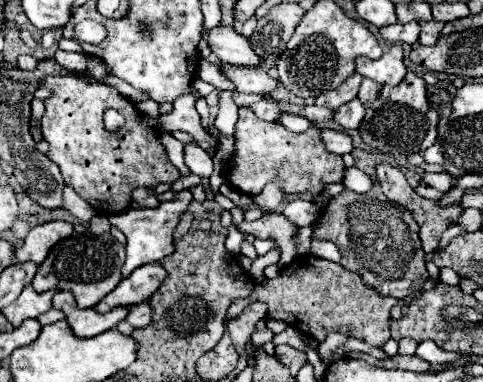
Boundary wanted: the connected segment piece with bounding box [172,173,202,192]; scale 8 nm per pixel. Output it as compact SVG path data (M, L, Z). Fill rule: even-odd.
M189 173L186 176L180 177L173 185L172 190L180 192L183 189L190 189L191 187L200 184L202 181L201 177Z

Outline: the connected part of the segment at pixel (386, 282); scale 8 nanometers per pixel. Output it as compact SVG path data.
M353 148L355 166L367 172L375 186L367 194L355 194L343 190L337 198L329 200L323 208L313 238L331 240L341 252L341 266L357 272L365 284L377 288L383 296L393 296L397 300L413 294L429 278L425 270L425 252L419 240L419 224L411 218L411 212L399 204L393 204L381 192L381 186L375 180L375 164L379 162L377 152L367 152Z

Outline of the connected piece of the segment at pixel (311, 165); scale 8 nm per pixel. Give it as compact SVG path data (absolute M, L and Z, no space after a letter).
M239 108L239 120L235 130L235 152L229 162L227 182L243 194L255 196L267 182L281 182L287 194L321 192L323 184L343 182L345 164L341 156L331 154L319 142L319 126L311 126L303 134L287 130L279 122L265 122L249 108Z

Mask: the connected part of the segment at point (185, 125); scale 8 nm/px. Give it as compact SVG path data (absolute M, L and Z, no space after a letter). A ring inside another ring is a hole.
M191 94L179 96L173 102L173 112L167 116L159 116L157 118L142 117L143 124L147 126L155 126L165 130L165 132L175 132L175 130L183 130L187 134L191 134L201 148L211 148L215 144L213 136L201 126L201 118L199 112L195 110L195 98Z

